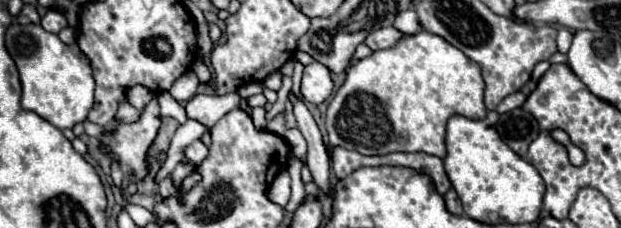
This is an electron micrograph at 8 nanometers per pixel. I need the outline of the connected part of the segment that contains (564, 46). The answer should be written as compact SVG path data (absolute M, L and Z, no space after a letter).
M558 29L558 39L556 39L556 43L558 43L558 51L560 53L568 53L568 49L570 49L570 43L572 43L572 33L568 31L568 29Z

